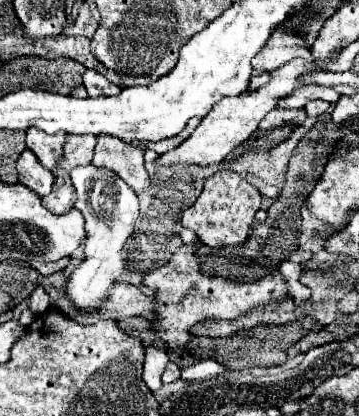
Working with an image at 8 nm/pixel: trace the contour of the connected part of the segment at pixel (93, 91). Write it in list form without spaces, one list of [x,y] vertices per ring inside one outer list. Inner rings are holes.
[[[87,70],[87,72],[83,74],[83,84],[85,84],[85,88],[87,88],[87,92],[89,92],[91,98],[99,98],[99,96],[115,96],[115,94],[121,92],[119,86],[111,84],[105,76],[97,74],[95,70]]]

